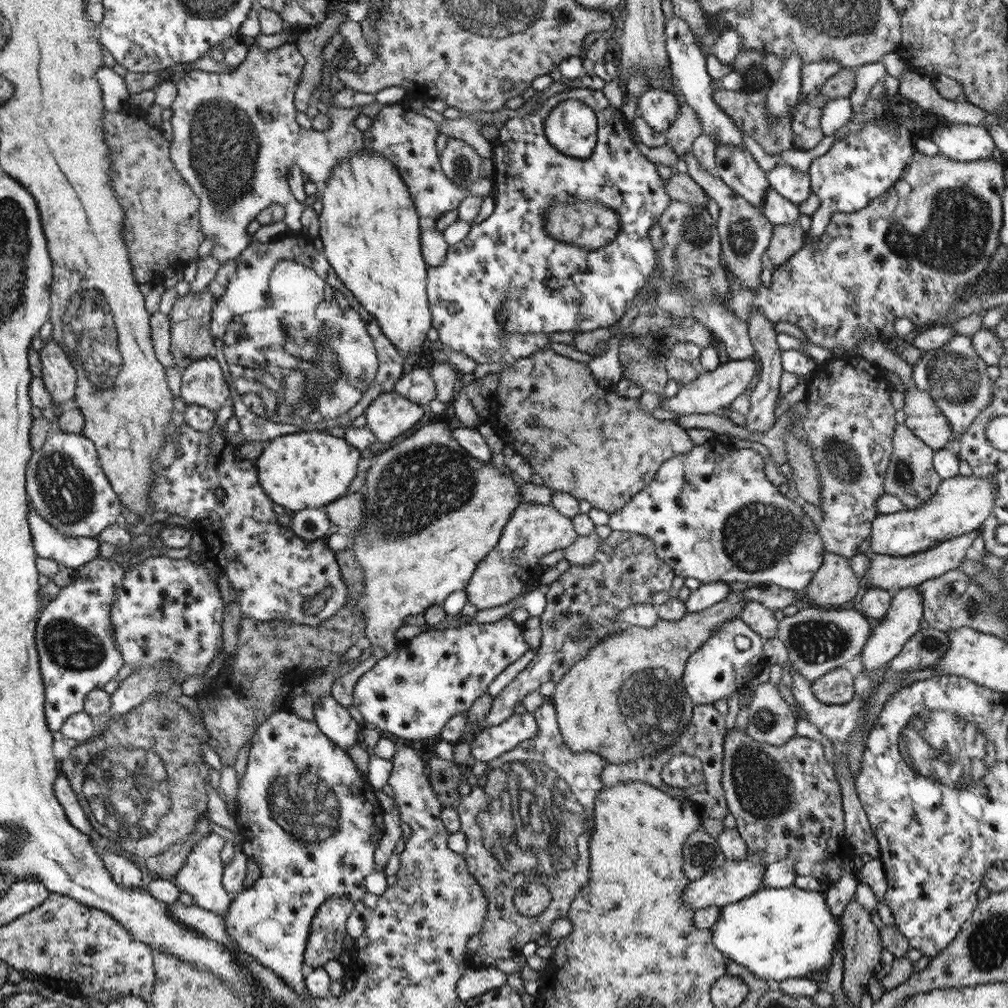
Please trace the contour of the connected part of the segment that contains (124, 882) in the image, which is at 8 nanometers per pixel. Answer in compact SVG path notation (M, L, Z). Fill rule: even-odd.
M110 846L100 856L108 872L112 874L115 883L126 889L134 889L135 886L147 889L145 872L138 868L132 860L114 854L113 851L112 846Z

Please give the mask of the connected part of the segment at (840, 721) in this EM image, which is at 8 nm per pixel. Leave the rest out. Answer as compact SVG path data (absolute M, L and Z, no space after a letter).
M795 668L793 696L808 713L809 722L840 747L849 738L849 734L857 728L861 717L860 696L854 697L849 703L829 705L820 702L811 691L811 682L806 680Z

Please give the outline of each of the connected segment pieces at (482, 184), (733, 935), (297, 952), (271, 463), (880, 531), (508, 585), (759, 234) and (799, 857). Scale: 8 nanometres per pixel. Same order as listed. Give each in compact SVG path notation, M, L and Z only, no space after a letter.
M403 103L385 105L372 118L372 124L363 133L363 148L378 153L386 161L392 161L399 175L407 184L415 207L418 209L422 225L422 253L428 267L440 266L447 258L450 245L442 238L442 231L436 230L436 220L448 210L458 208L467 196L489 196L493 191L493 181L481 176L470 185L460 185L452 181L443 170L442 161L436 150L436 138L440 132L435 121Z
M792 885L790 888L760 889L754 895L722 907L718 920L711 926L714 945L754 976L777 985L787 978L809 978L812 972L831 968L833 952L840 951L843 942L840 919L830 913L824 892L808 892Z
M288 708L278 710L272 716L269 716L253 733L251 737L251 746L248 752L248 761L246 771L239 781L240 788L237 790L237 816L235 821L243 834L240 839L240 850L248 858L252 858L255 864L260 868L260 878L254 884L244 891L232 896L230 909L223 918L227 928L227 933L241 946L241 949L252 955L260 964L270 968L274 974L278 974L292 988L295 993L301 996L303 1001L314 1000L318 996L311 996L306 985L306 973L304 956L307 948L308 940L311 934L311 924L319 908L327 903L332 896L340 896L340 898L350 898L352 902L360 901L360 898L366 894L366 886L364 886L364 878L374 870L374 850L378 846L378 840L384 834L385 811L380 808L380 802L374 797L375 788L366 782L366 778L361 772L356 770L356 764L352 762L350 756L344 754L344 750L336 743L330 744L328 736L319 728L316 721L304 720L296 716Z
M299 429L296 433L267 441L254 463L258 468L260 486L272 503L297 512L304 508L318 509L318 506L340 499L358 474L358 460L360 450L342 437L334 437L326 431Z
M974 474L942 479L938 491L922 506L878 515L871 526L870 550L888 556L910 556L980 528L995 508L994 490L990 481L989 477L977 477Z
M520 503L504 527L502 538L494 550L480 562L465 591L472 610L496 608L522 595L532 578L541 573L540 560L554 550L568 549L578 538L574 520L564 516L556 507L545 504Z
M686 152L682 158L687 164L687 173L719 206L720 215L717 228L719 236L722 238L723 260L727 262L727 266L734 276L741 280L740 288L755 292L755 288L761 283L760 274L762 274L765 264L765 256L774 225L763 215L761 209L750 204L750 201L743 196L736 194L715 172L702 169L692 152Z
M736 726L726 733L723 742L723 777L721 783L728 810L736 819L738 833L746 842L750 857L762 857L764 865L786 857L796 861L796 876L814 876L824 882L837 882L844 862L854 855L847 842L842 810L842 794L833 766L826 760L822 745L814 739L796 735L786 744L776 746L754 740Z

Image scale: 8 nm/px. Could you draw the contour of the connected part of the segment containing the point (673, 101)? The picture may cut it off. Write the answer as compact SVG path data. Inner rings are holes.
M647 89L637 104L641 116L655 131L666 132L679 112L679 102L668 89Z

